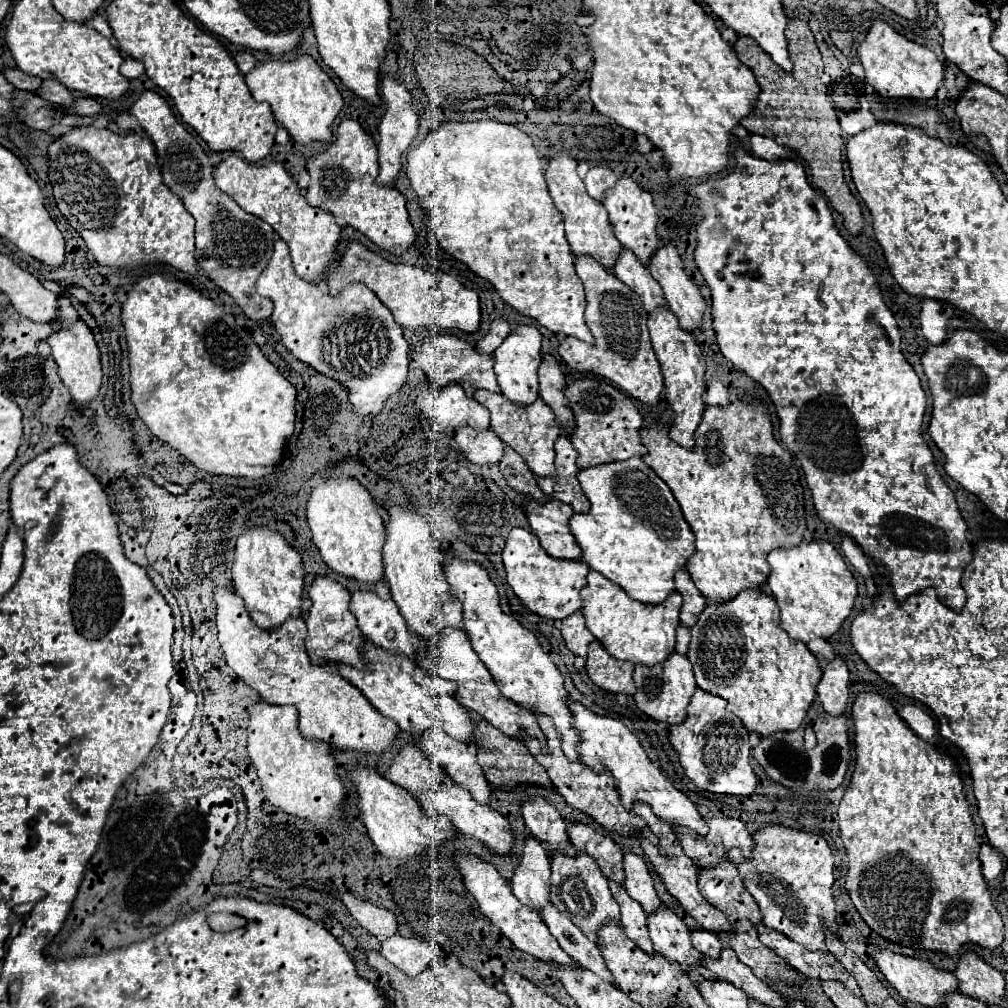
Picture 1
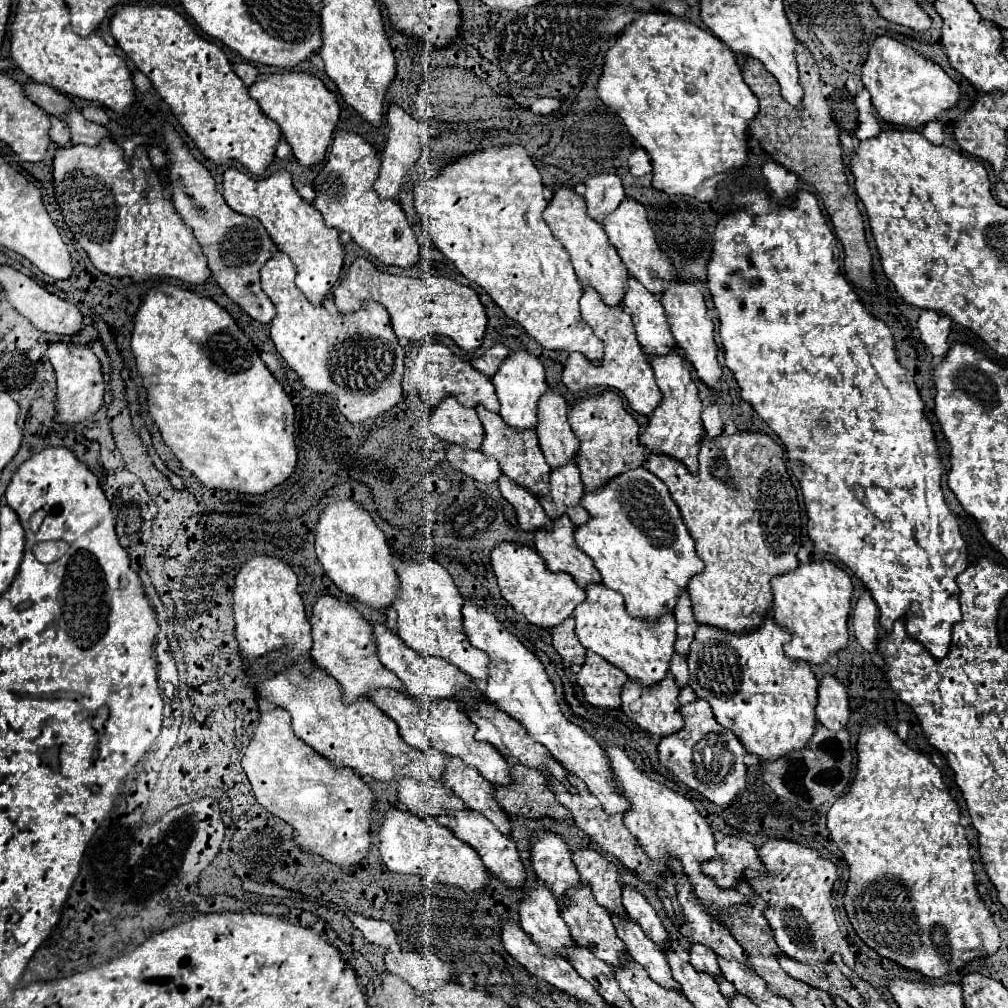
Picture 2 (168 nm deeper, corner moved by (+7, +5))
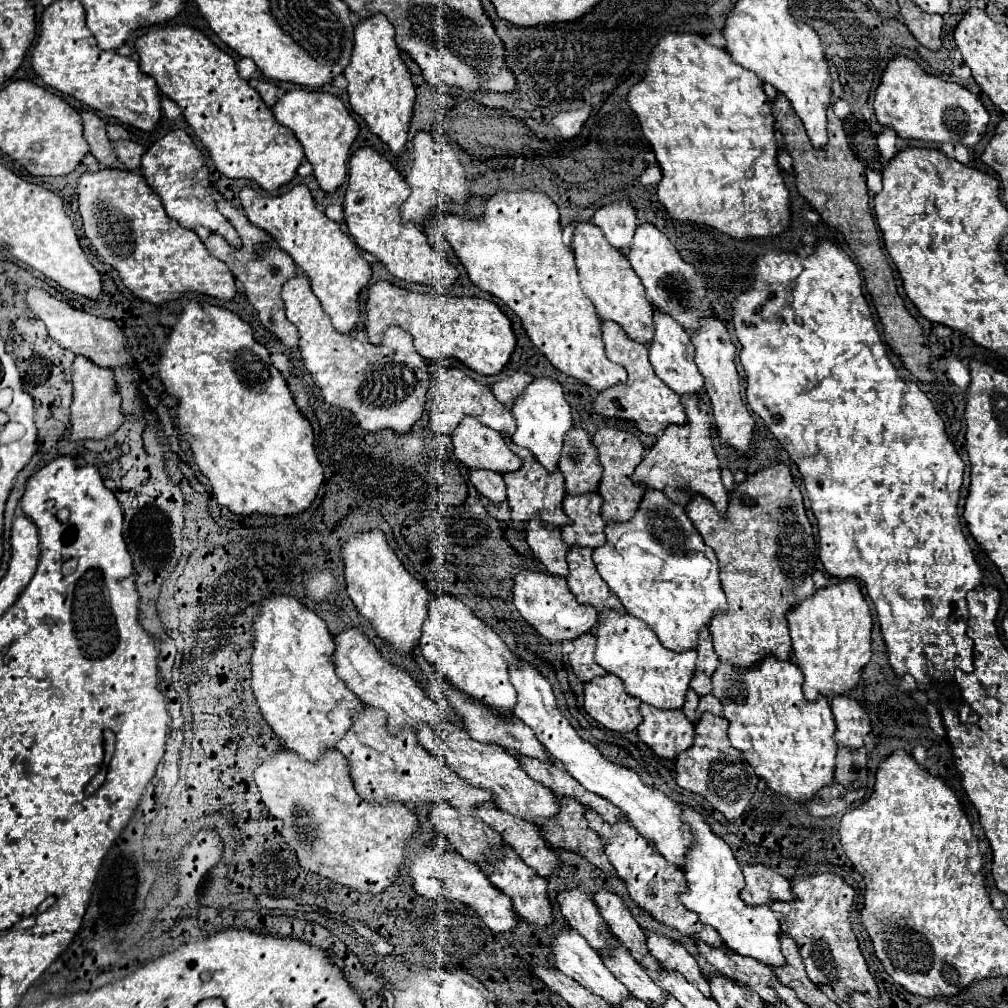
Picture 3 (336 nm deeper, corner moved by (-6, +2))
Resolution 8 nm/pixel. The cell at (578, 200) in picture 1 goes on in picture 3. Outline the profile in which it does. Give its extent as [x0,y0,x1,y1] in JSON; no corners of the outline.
[573,222,653,346]

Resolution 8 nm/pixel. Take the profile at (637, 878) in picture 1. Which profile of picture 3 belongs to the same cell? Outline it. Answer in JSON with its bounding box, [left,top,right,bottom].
[647,932,711,998]

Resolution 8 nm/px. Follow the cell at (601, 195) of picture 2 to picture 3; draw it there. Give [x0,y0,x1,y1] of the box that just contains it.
[593,200,639,252]

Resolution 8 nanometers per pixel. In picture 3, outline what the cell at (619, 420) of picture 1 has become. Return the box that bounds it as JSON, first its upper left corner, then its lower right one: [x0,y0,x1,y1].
[591,420,645,522]

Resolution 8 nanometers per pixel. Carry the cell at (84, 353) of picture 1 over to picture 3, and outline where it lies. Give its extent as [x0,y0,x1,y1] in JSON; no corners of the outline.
[71,356,123,440]

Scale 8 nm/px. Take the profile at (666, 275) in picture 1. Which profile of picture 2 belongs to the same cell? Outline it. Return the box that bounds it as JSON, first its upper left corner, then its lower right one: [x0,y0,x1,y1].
[662,279,722,393]

